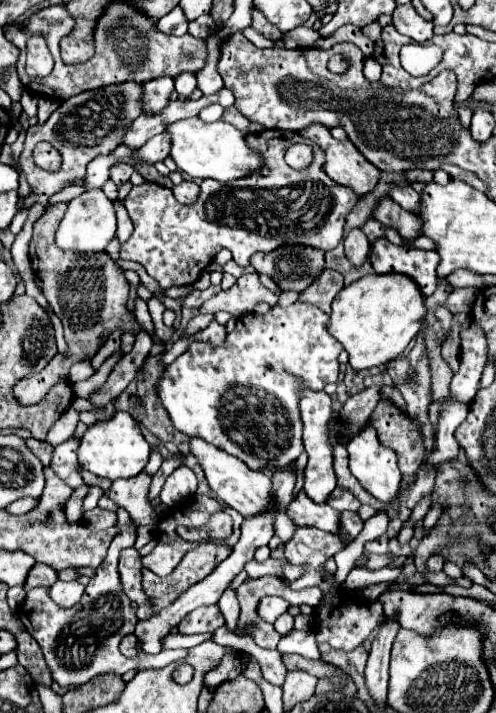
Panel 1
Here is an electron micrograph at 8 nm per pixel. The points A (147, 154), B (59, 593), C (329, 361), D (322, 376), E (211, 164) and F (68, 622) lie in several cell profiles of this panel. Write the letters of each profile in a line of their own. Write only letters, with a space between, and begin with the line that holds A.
A
B
C D
E
F

